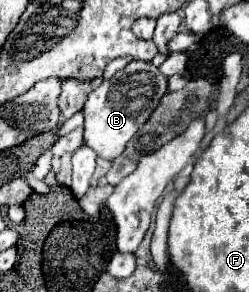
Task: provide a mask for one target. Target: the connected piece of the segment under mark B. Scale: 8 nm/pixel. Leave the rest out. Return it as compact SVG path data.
M134 60L118 70L110 80L104 80L92 90L82 106L84 114L84 144L90 146L100 158L114 160L138 128L150 118L160 98L166 94L166 76L150 62Z

